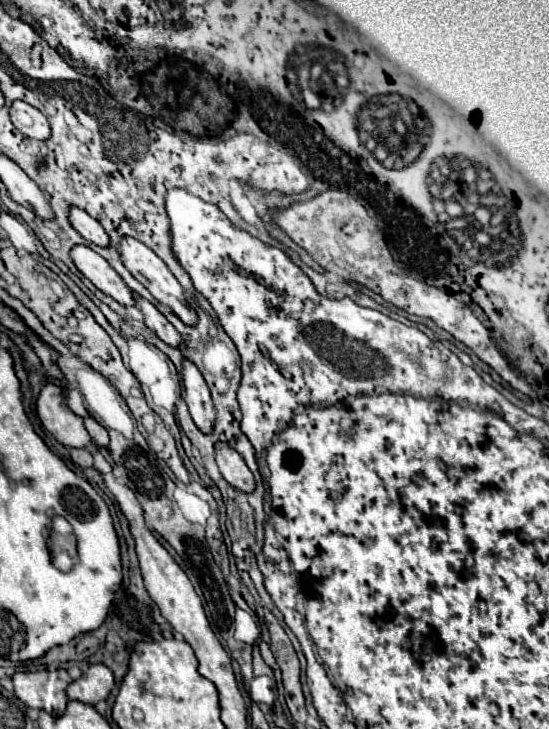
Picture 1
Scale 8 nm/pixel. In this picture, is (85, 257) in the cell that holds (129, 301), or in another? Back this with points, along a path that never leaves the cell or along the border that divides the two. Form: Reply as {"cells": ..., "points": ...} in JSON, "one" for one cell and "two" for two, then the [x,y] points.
{"cells":"one","points":[[87,267]]}

